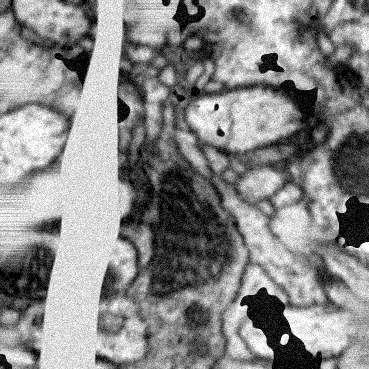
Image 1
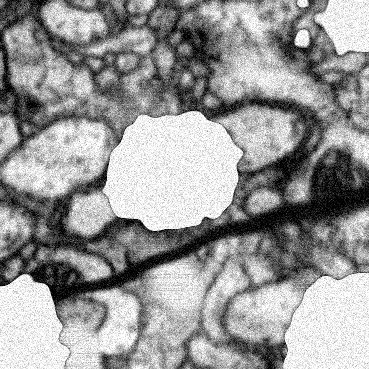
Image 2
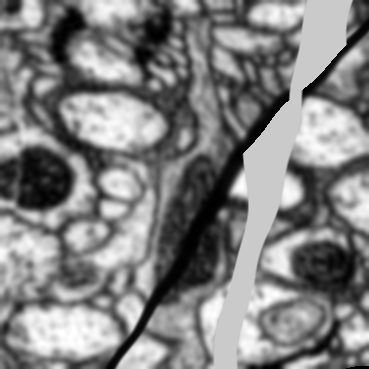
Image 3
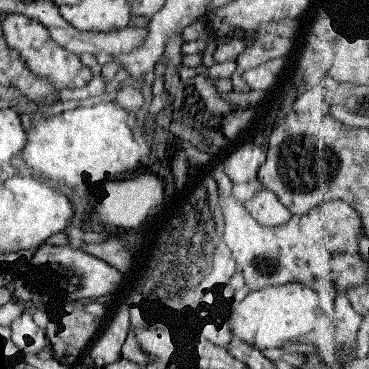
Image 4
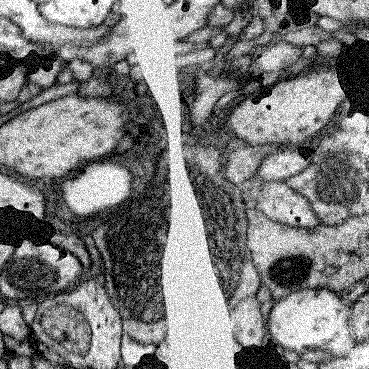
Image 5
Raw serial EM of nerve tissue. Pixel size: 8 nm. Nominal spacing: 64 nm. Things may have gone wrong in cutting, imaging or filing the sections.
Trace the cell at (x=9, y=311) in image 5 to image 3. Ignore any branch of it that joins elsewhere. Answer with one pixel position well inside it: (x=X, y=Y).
(x=355, y=333)

